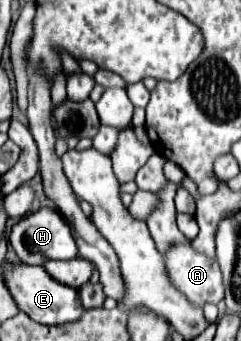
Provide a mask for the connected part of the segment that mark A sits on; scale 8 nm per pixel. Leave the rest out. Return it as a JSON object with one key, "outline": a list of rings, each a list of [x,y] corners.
{"outline":[[[177,243],[163,253],[163,261],[165,261],[165,269],[167,269],[167,277],[169,277],[171,285],[177,287],[177,291],[181,295],[185,295],[193,307],[203,309],[207,303],[217,305],[223,299],[225,289],[223,289],[221,269],[219,269],[219,263],[215,257],[195,251],[191,243]]]}

